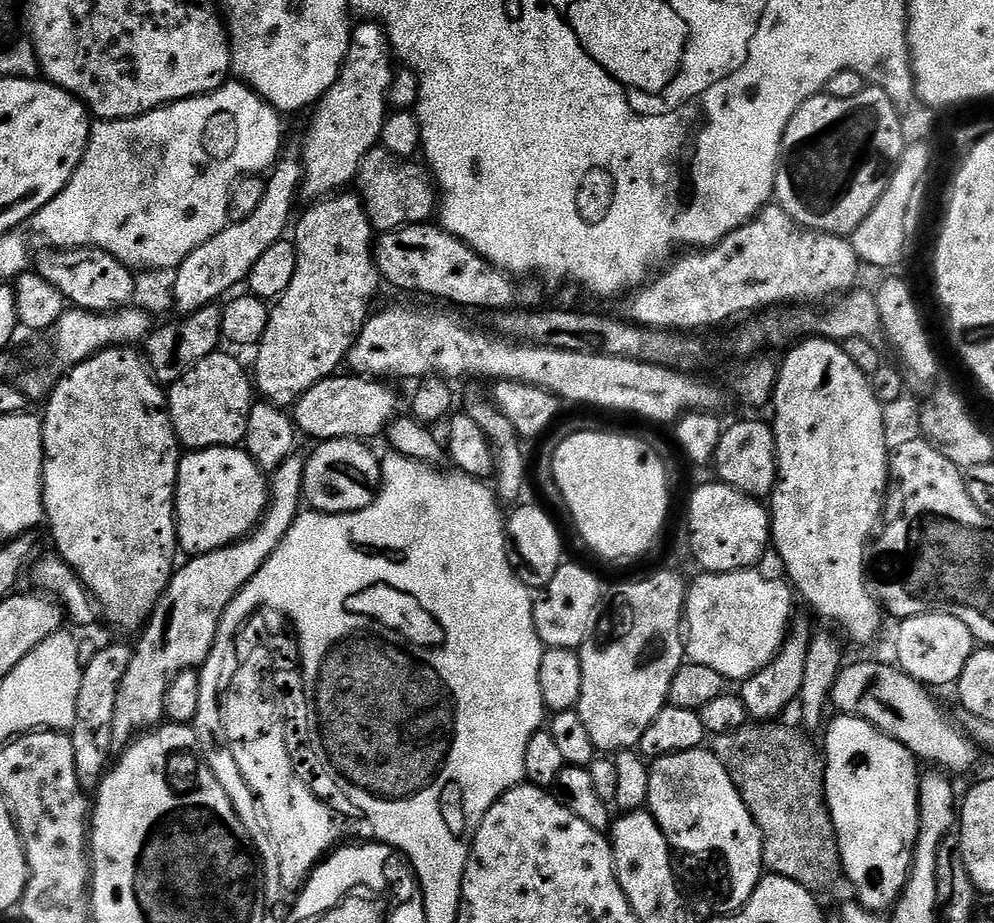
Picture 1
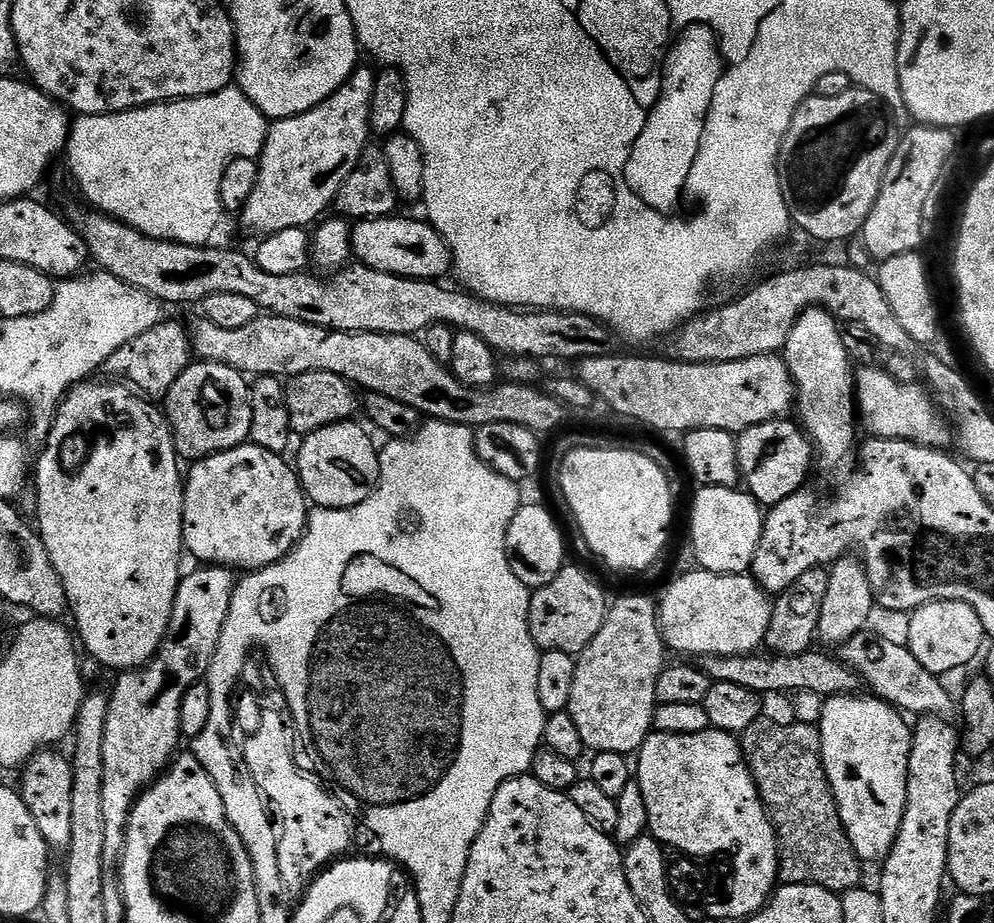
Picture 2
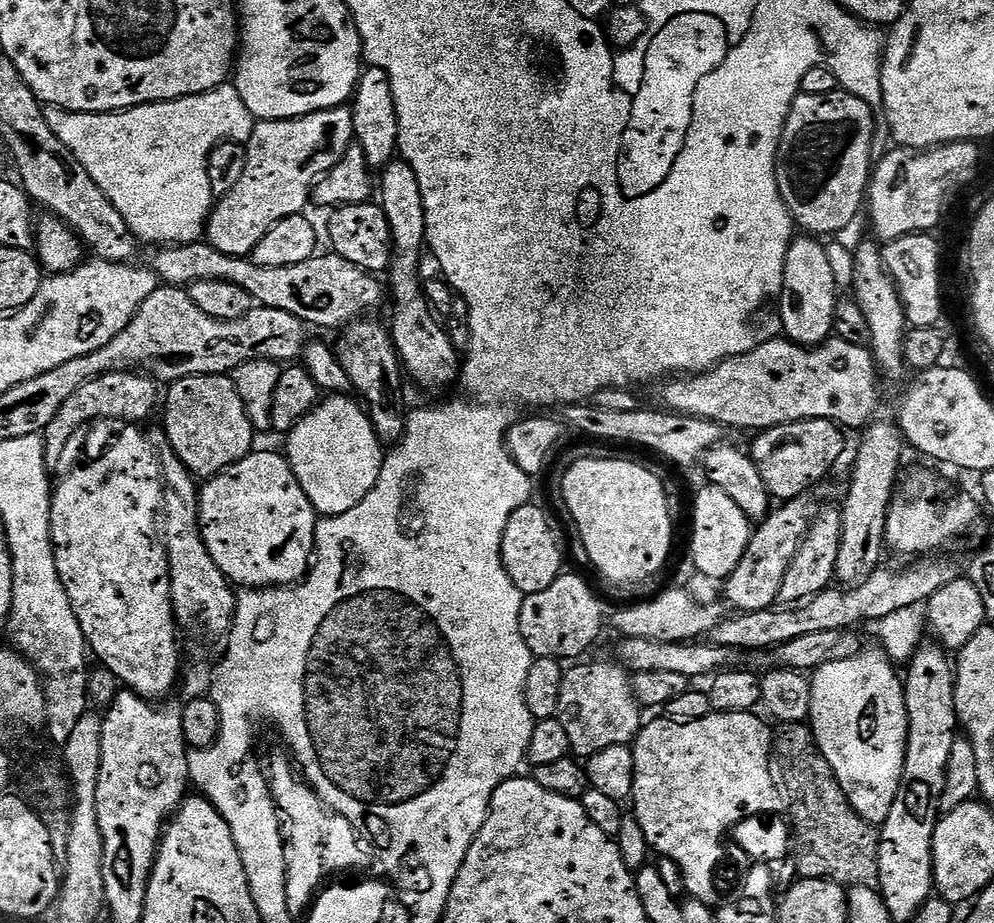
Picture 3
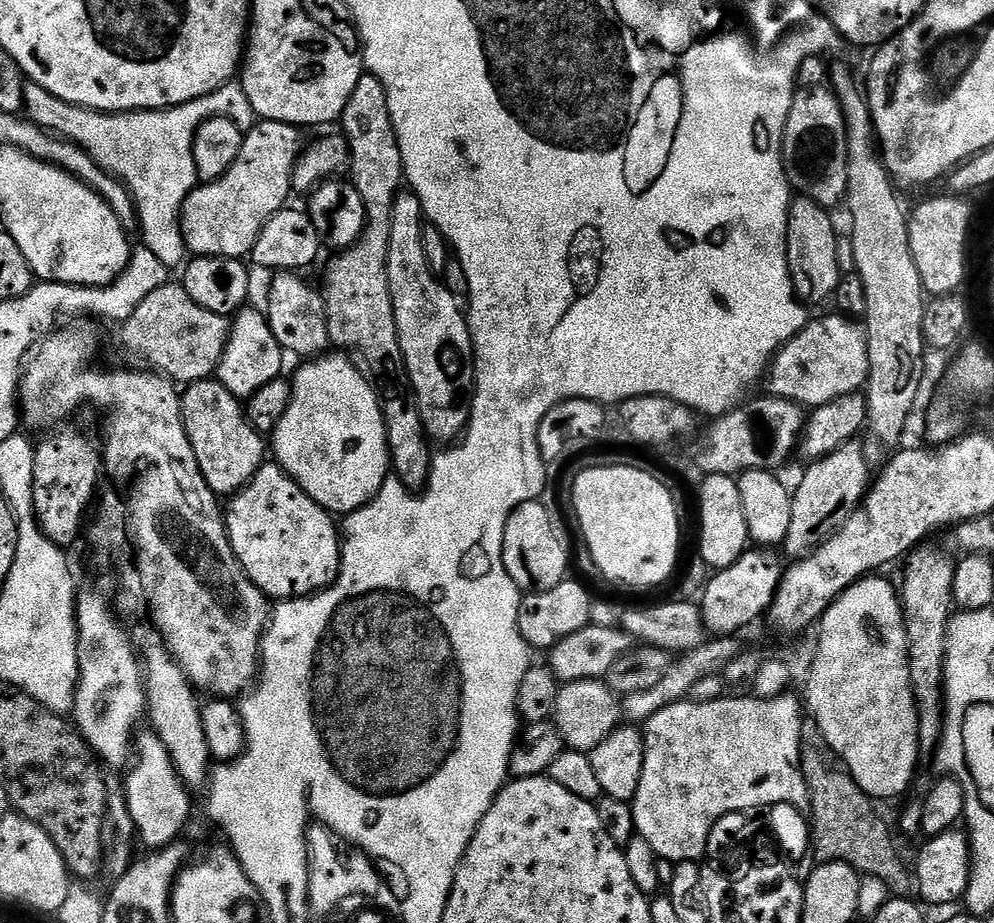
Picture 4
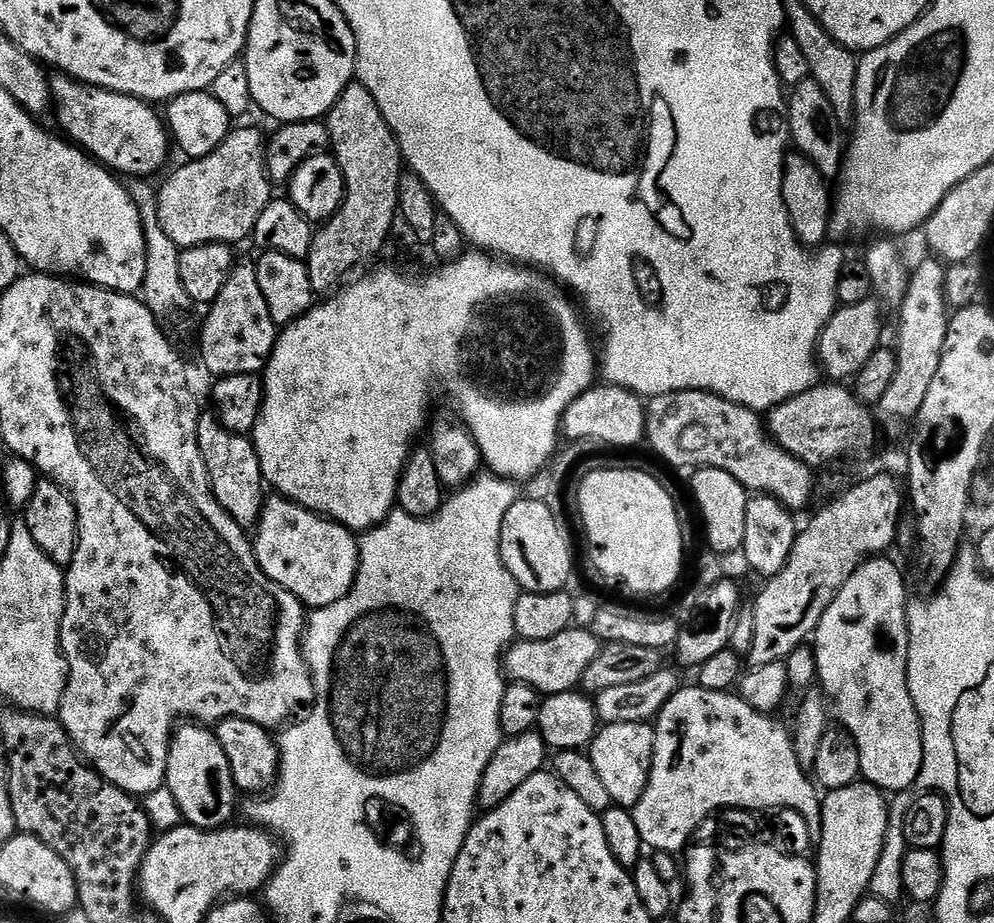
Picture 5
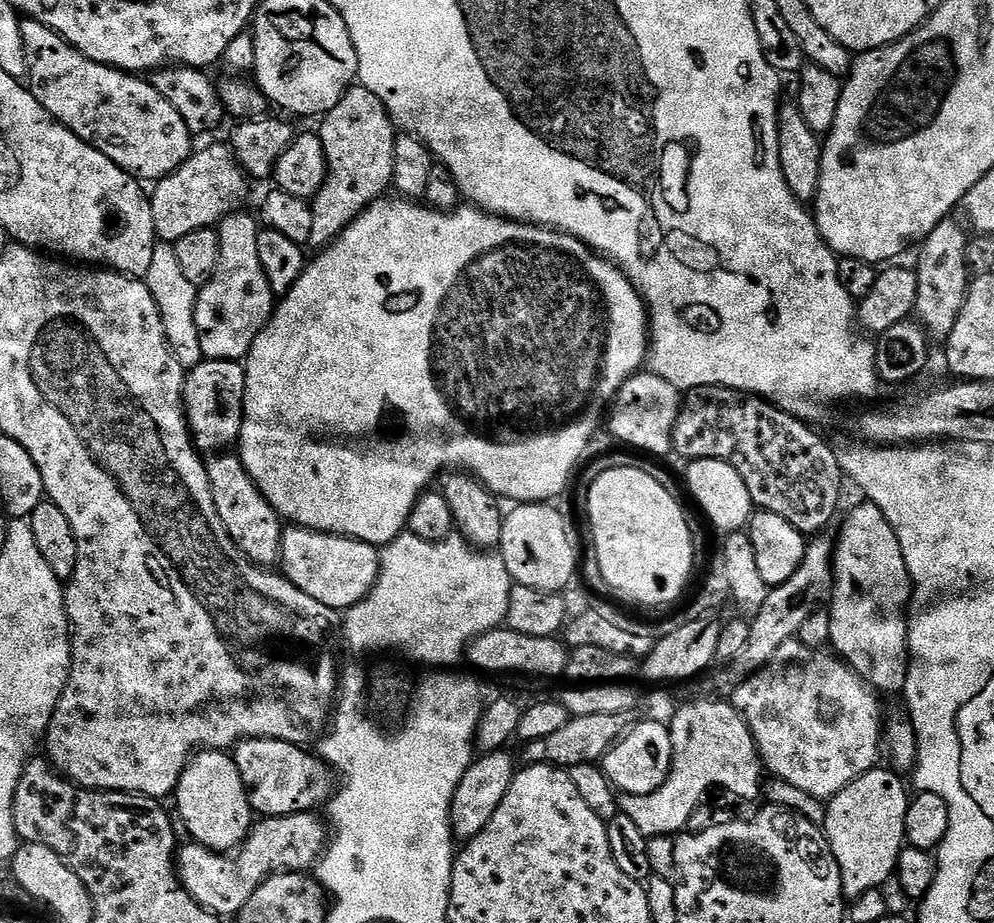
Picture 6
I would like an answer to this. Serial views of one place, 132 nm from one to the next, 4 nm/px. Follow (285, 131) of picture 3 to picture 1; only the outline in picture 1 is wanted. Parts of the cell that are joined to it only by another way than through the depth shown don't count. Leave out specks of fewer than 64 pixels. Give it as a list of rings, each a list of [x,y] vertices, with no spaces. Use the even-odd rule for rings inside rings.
[[[360,22],[352,29],[352,37],[348,43],[348,53],[344,59],[344,65],[340,67],[338,78],[334,86],[315,105],[311,113],[312,121],[308,124],[308,133],[304,136],[304,182],[303,195],[309,196],[309,201],[315,202],[321,198],[327,198],[337,190],[344,188],[355,181],[358,170],[362,166],[362,158],[371,148],[380,144],[380,135],[384,129],[384,122],[390,115],[388,103],[388,91],[392,85],[394,75],[394,56],[392,44],[388,35],[384,33],[384,25],[375,22]]]

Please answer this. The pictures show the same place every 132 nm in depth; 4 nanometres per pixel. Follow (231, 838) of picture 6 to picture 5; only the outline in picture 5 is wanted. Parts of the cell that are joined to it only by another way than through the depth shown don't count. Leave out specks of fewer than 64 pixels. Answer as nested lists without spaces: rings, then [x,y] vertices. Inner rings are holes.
[[[184,722],[177,727],[172,733],[172,741],[170,742],[170,750],[166,758],[166,792],[172,795],[172,800],[176,803],[178,811],[184,815],[183,819],[191,824],[193,828],[222,828],[229,823],[228,820],[235,812],[238,812],[238,804],[236,808],[236,796],[238,797],[238,789],[234,782],[234,774],[230,774],[230,761],[226,758],[226,750],[222,750],[222,742],[218,742],[215,731],[211,727],[205,726],[199,722]]]

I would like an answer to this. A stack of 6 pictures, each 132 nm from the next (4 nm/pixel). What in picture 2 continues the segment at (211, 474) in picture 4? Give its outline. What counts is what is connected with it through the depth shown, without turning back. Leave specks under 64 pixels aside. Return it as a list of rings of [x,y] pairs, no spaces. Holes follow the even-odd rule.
[[[207,362],[189,364],[168,392],[167,404],[166,419],[172,430],[176,454],[185,461],[205,460],[208,456],[236,448],[250,437],[250,384],[245,373],[237,368]]]

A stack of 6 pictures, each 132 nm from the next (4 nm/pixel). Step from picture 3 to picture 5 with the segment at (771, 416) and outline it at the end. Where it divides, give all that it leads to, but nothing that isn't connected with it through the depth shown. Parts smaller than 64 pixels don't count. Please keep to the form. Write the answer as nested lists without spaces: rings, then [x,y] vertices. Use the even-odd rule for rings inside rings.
[[[871,298],[866,301],[858,302],[854,305],[845,304],[837,307],[836,312],[830,318],[830,322],[822,330],[820,335],[820,343],[818,345],[818,364],[829,381],[832,382],[848,382],[855,378],[860,371],[867,366],[871,355],[876,349],[881,347],[880,335],[884,332],[884,312],[881,301]]]

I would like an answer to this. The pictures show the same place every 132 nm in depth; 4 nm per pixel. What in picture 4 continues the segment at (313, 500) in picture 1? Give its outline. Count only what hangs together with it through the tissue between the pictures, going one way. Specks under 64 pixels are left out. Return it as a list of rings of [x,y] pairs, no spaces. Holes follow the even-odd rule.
[[[321,354],[301,364],[304,365],[297,370],[296,377],[290,380],[292,397],[286,412],[270,433],[270,452],[276,455],[273,456],[275,463],[294,478],[318,506],[333,514],[347,514],[369,504],[390,475],[388,431],[384,425],[382,400],[368,377],[347,355]]]

